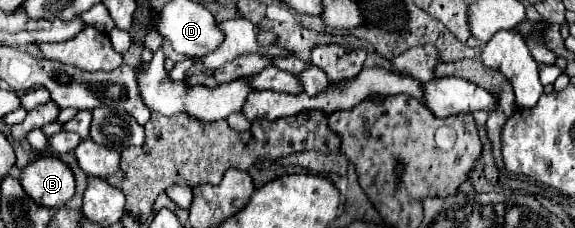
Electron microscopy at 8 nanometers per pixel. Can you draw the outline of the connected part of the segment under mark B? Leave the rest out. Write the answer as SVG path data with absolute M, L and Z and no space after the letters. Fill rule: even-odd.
M42 155L24 167L20 183L40 205L62 209L74 197L74 173L56 155Z

